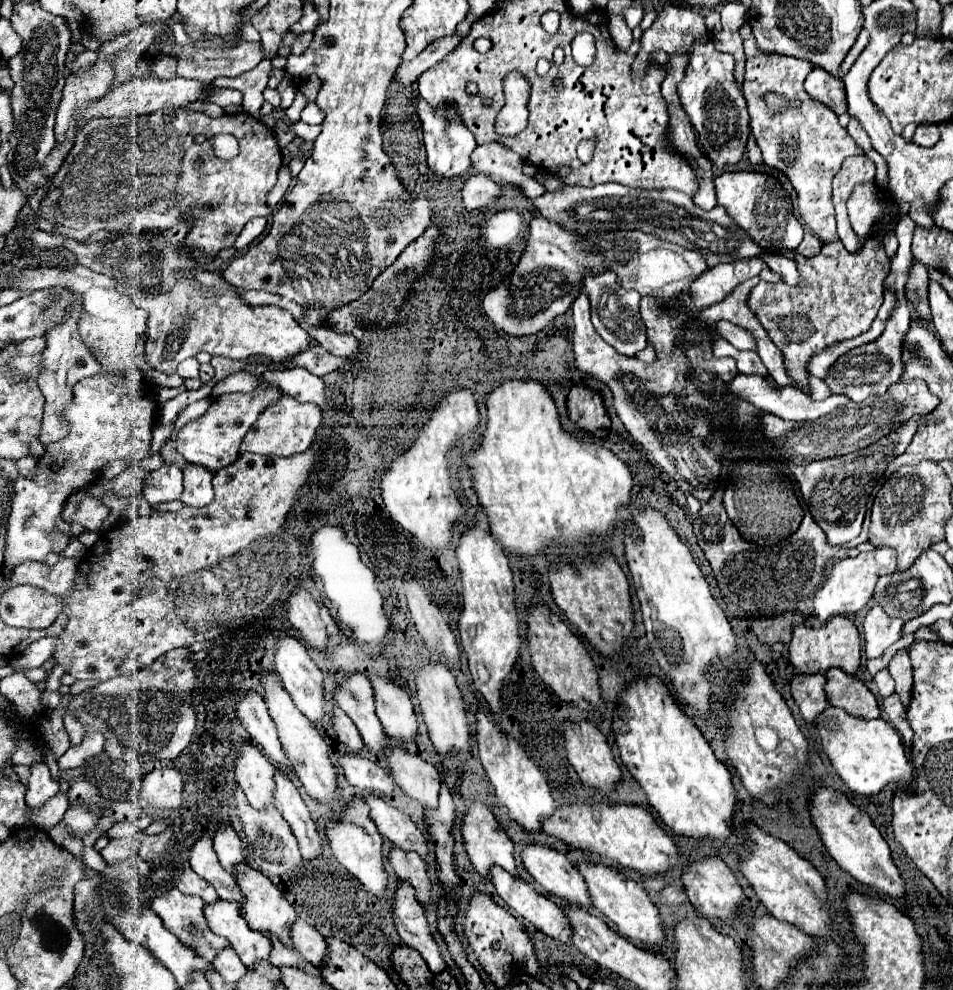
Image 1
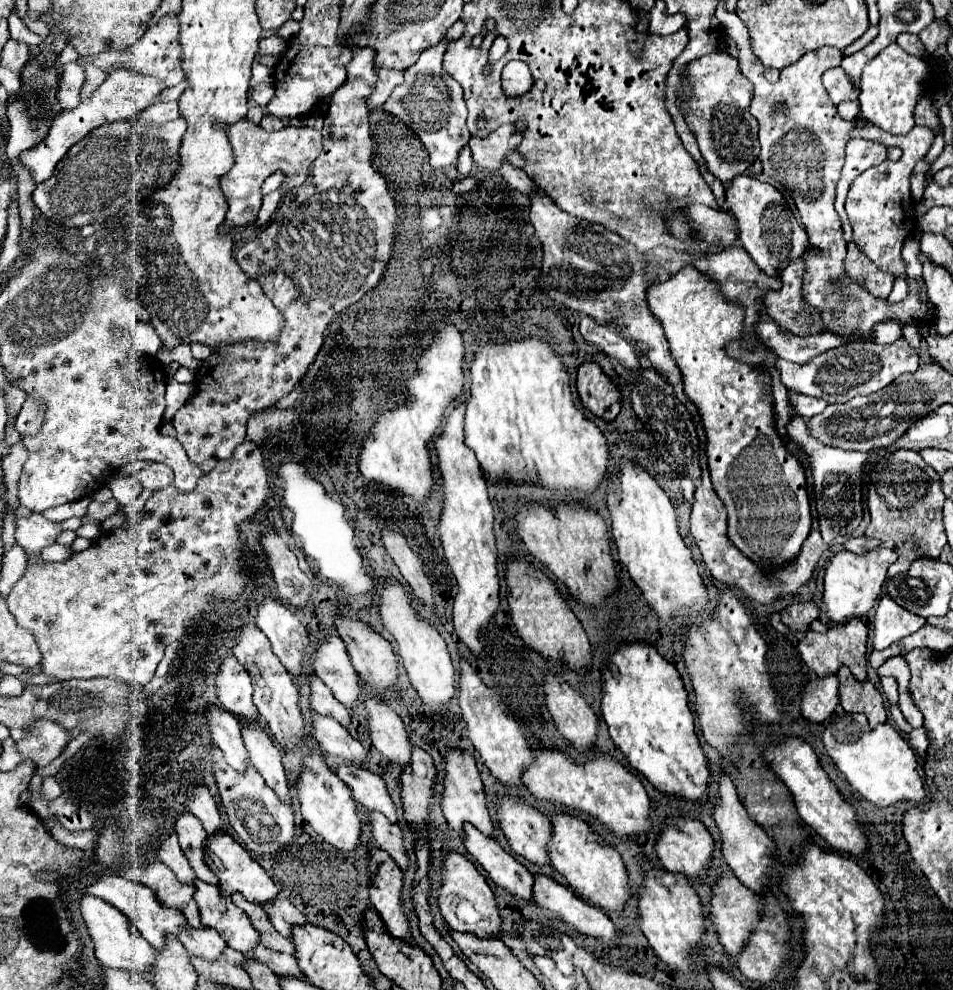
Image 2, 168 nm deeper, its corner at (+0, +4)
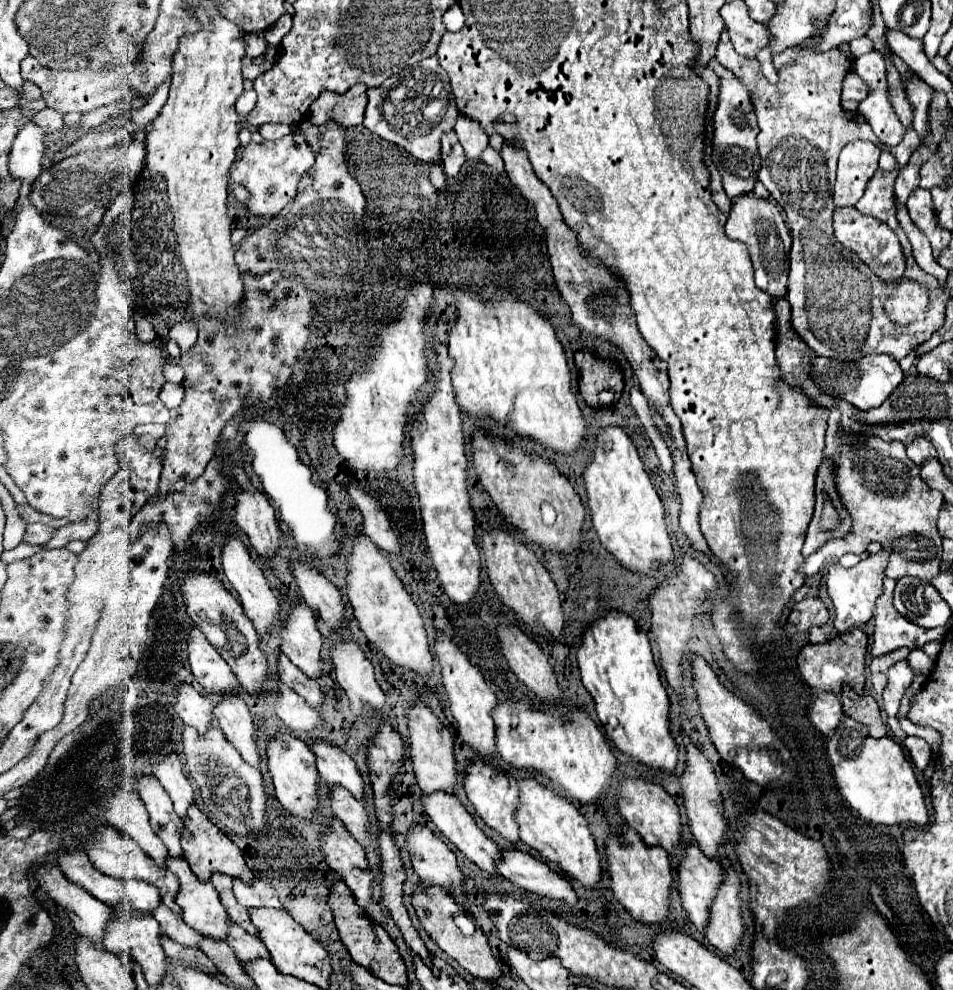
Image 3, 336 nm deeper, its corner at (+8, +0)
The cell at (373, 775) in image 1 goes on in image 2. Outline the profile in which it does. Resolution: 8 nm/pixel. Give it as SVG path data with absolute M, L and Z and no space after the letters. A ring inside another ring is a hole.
M314 714L314 728L312 728L312 736L318 740L318 744L322 746L322 752L336 756L342 762L348 764L360 764L364 766L364 760L368 756L368 752L364 750L364 746L354 740L348 730L338 724L334 718L324 718Z

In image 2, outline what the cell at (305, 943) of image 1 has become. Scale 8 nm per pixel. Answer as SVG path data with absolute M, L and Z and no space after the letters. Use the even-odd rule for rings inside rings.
M278 896L274 902L270 902L268 906L264 906L264 910L270 914L274 928L288 940L292 940L292 926L296 924L306 924L306 918L300 910L296 910L288 898Z

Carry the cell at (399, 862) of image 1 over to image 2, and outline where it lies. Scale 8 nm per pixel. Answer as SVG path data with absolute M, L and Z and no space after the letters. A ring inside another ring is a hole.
M370 812L370 826L372 826L372 832L374 832L374 838L378 842L378 848L388 852L396 864L406 870L410 866L410 858L408 858L408 852L404 848L404 836L402 836L402 830L388 822L386 816L382 814L376 814L376 812Z

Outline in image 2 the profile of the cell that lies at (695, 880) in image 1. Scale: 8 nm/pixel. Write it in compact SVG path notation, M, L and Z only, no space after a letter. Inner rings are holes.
M678 818L678 820L672 820L668 828L664 828L664 832L660 834L656 842L656 854L668 872L684 874L690 882L706 880L710 872L712 854L714 854L714 840L702 822L690 820L690 818Z

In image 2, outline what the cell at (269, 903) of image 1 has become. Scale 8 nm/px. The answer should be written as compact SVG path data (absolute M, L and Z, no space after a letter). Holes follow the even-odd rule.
M220 832L214 838L208 838L206 842L206 864L216 872L216 876L220 878L220 892L228 894L228 898L232 894L242 894L248 902L264 906L272 900L276 900L278 896L278 888L272 882L272 878L266 874L266 870L252 860L252 856L226 832Z

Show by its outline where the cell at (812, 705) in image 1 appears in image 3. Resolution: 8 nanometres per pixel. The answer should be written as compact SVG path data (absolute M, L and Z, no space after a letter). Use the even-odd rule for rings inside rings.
M820 692L812 704L812 714L810 714L810 720L812 724L820 730L820 732L832 732L838 728L840 720L844 716L844 710L842 710L842 704L838 700L836 694L830 694L830 692Z

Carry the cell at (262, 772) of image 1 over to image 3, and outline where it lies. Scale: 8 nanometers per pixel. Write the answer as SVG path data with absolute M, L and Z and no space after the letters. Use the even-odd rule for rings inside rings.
M180 682L178 686L178 700L176 700L176 714L182 718L184 724L194 726L200 734L204 734L206 724L214 720L212 702L202 696L194 686Z

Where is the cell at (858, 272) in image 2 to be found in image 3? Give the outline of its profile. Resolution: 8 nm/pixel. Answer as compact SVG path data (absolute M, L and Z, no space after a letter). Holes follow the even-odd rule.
M848 206L848 208L836 208L834 210L834 236L836 240L854 250L862 262L866 262L870 266L870 270L874 274L878 274L882 280L890 282L890 280L900 280L906 268L904 262L904 254L902 254L902 246L898 242L898 236L894 230L890 230L888 226L884 226L884 222L866 216L866 214L858 214L856 208Z

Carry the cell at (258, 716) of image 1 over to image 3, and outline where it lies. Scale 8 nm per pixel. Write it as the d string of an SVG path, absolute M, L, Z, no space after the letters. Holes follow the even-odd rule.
M192 626L188 640L188 662L196 680L208 692L234 692L238 682L230 666L220 658L220 654L210 646L206 636Z

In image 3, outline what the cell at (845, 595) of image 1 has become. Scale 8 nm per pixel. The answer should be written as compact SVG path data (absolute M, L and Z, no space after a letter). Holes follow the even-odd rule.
M880 550L878 554L870 554L866 560L858 562L854 568L842 568L840 564L832 564L828 570L826 586L828 586L828 596L834 604L834 626L838 632L848 632L850 628L856 628L860 624L866 624L872 618L874 604L878 596L882 594L882 580L884 580L884 570L888 566L888 554Z

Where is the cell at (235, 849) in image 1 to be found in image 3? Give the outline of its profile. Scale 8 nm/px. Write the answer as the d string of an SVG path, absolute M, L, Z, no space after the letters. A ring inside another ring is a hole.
M174 752L172 754L164 754L160 758L160 762L154 764L152 774L160 780L162 788L170 794L176 814L186 816L188 806L194 802L194 788L192 788L190 780L186 778L178 756Z

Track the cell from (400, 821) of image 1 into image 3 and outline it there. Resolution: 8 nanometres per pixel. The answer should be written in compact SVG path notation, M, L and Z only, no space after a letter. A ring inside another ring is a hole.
M314 740L310 748L316 754L318 772L326 784L340 784L350 790L354 798L364 798L364 780L356 768L356 762L340 746L324 740Z

